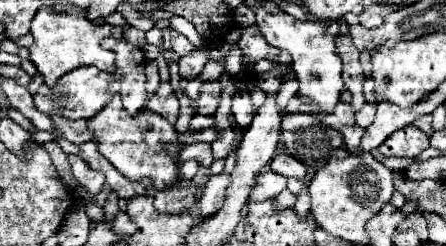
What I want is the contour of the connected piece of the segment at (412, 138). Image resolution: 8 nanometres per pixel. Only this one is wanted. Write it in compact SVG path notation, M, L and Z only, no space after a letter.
M408 125L406 129L400 129L392 137L388 137L378 149L384 155L400 155L400 157L412 157L414 159L428 147L430 147L428 135L422 133L414 125Z

